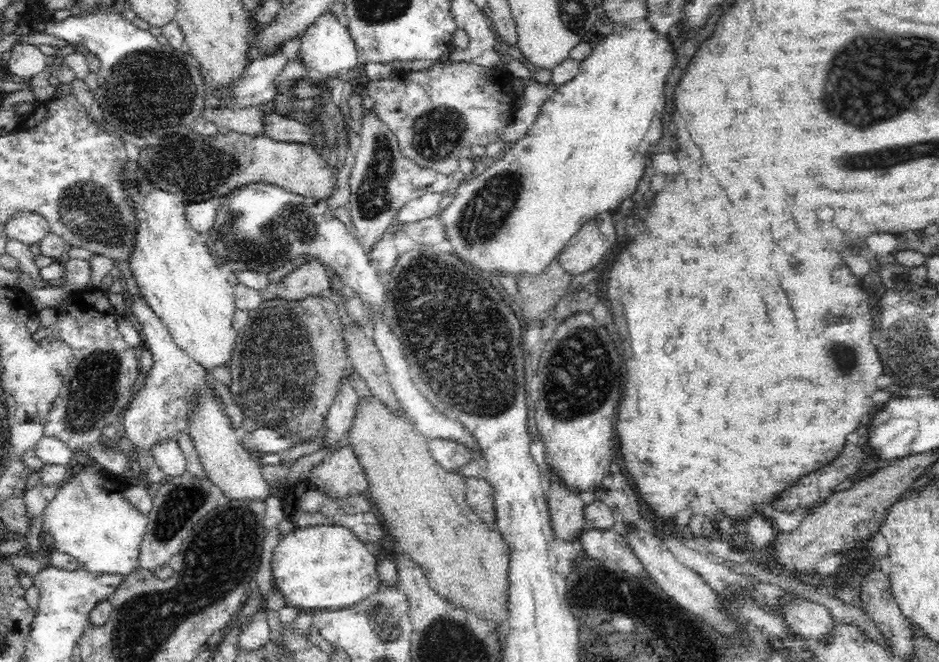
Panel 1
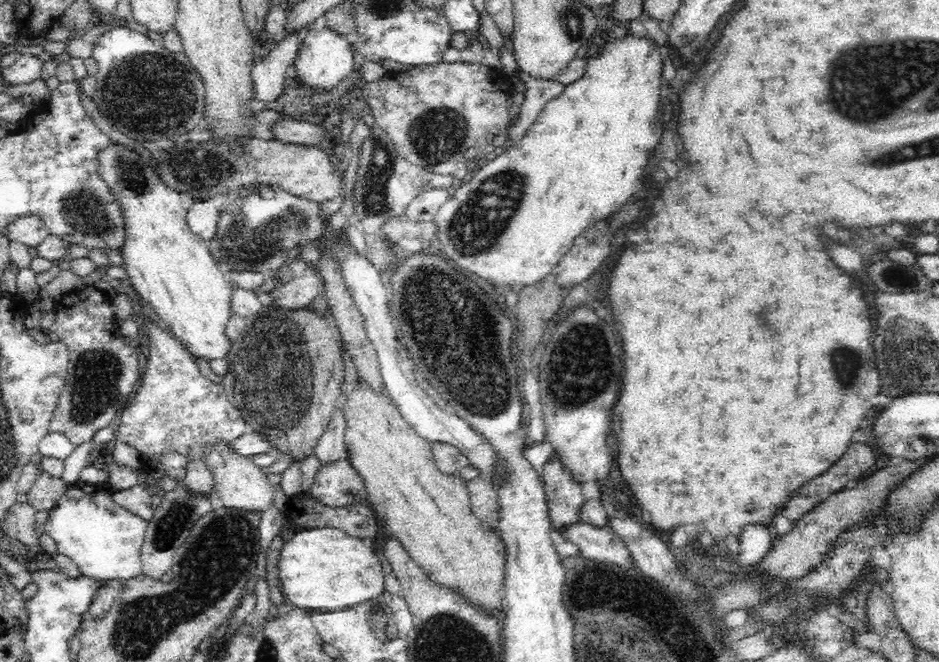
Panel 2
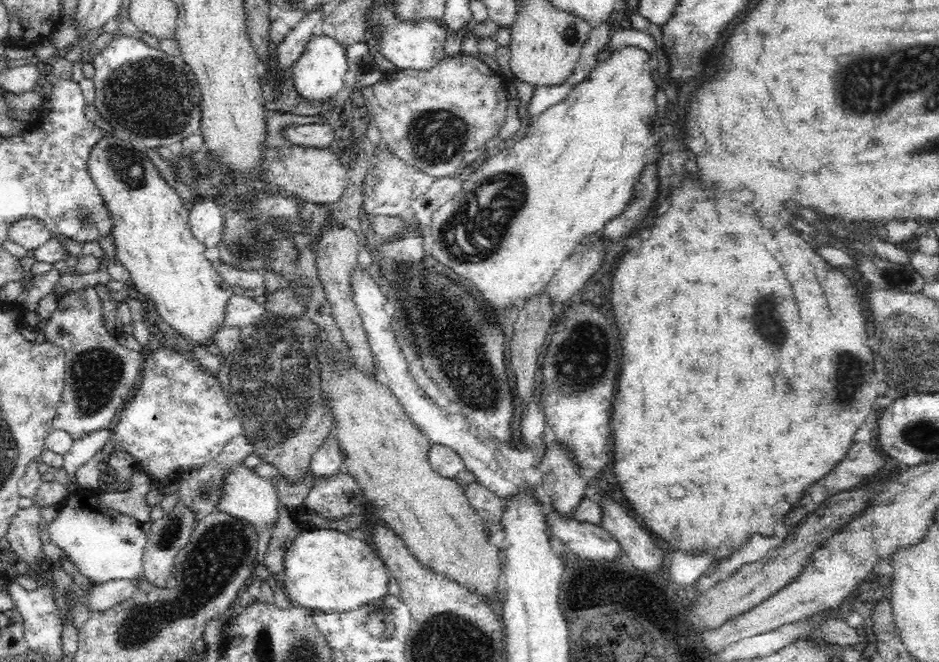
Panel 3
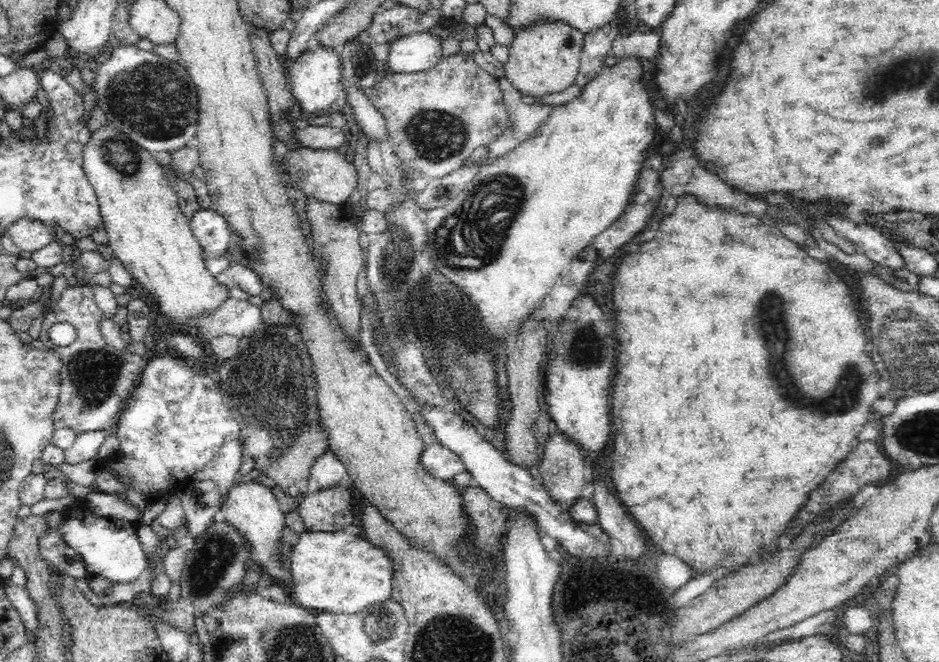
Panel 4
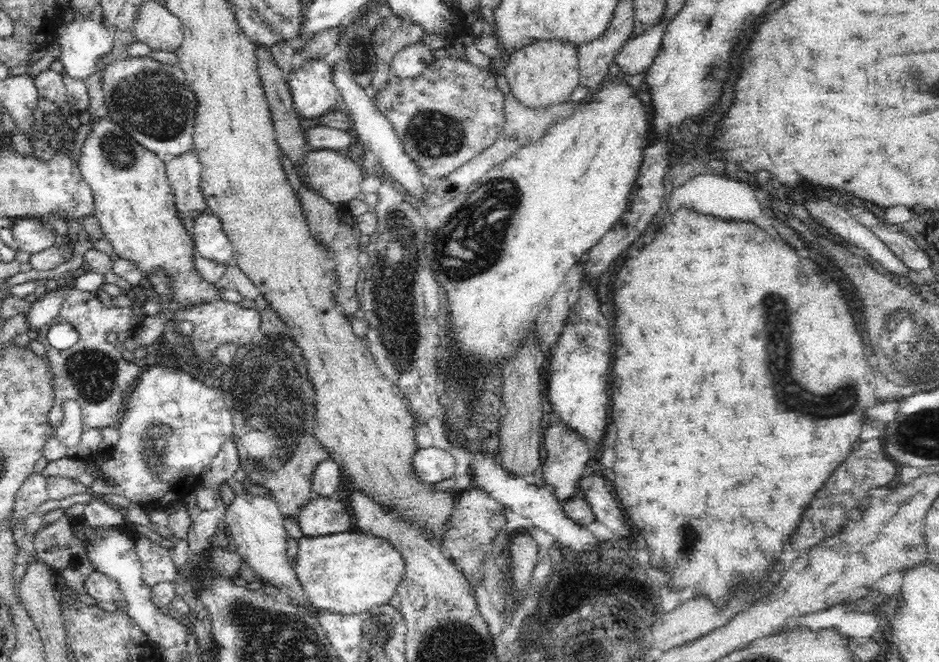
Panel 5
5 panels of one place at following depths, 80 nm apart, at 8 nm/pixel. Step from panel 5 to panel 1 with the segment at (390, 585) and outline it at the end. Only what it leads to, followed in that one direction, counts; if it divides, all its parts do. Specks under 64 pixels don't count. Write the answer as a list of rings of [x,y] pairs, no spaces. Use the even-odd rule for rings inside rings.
[[[306,526],[294,528],[278,540],[272,552],[272,577],[274,588],[285,598],[285,606],[297,609],[343,609],[354,606],[370,596],[380,584],[378,561],[372,549],[344,526]]]

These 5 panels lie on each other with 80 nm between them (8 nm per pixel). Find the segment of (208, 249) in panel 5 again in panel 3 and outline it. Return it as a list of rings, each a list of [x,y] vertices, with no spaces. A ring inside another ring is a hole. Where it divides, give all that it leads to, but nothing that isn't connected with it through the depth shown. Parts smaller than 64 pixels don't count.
[[[196,200],[190,205],[189,229],[202,244],[215,247],[223,231],[223,213],[212,200]]]

